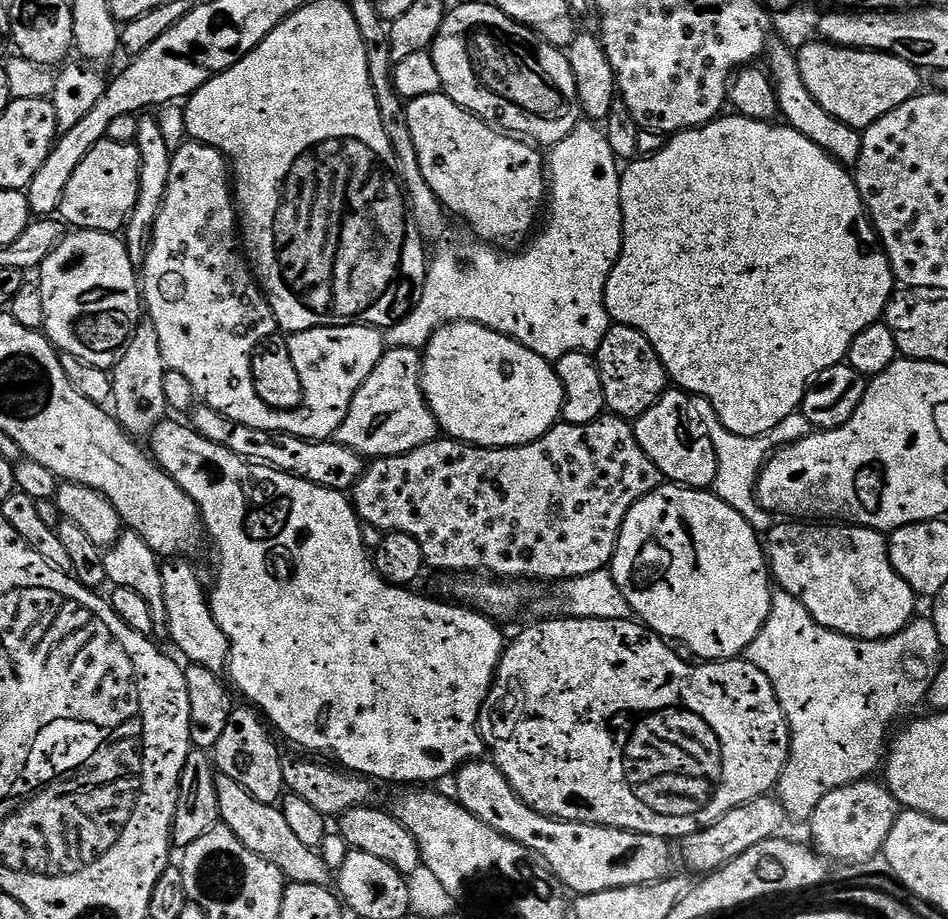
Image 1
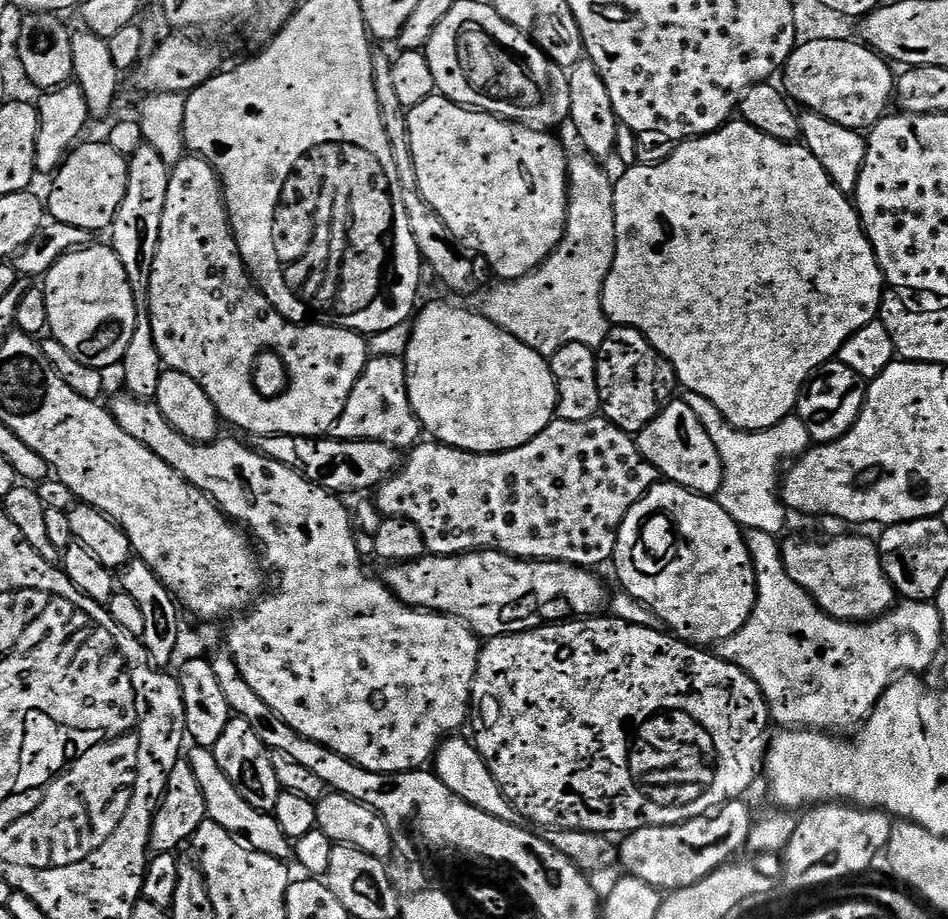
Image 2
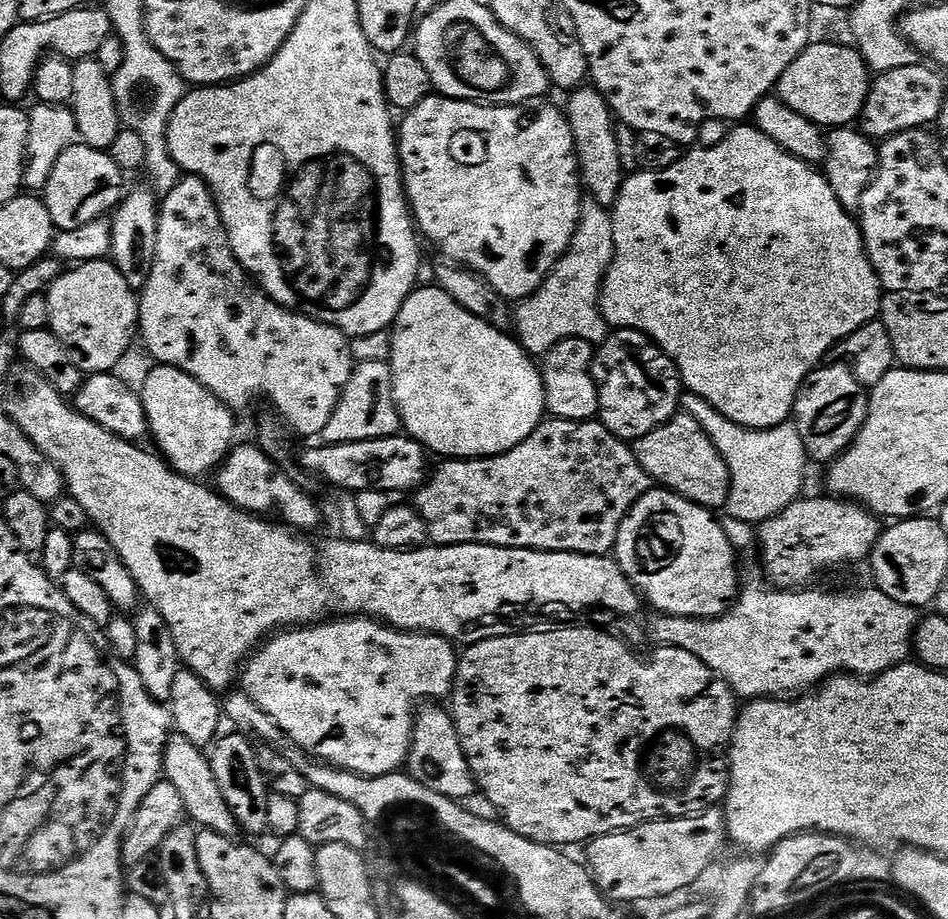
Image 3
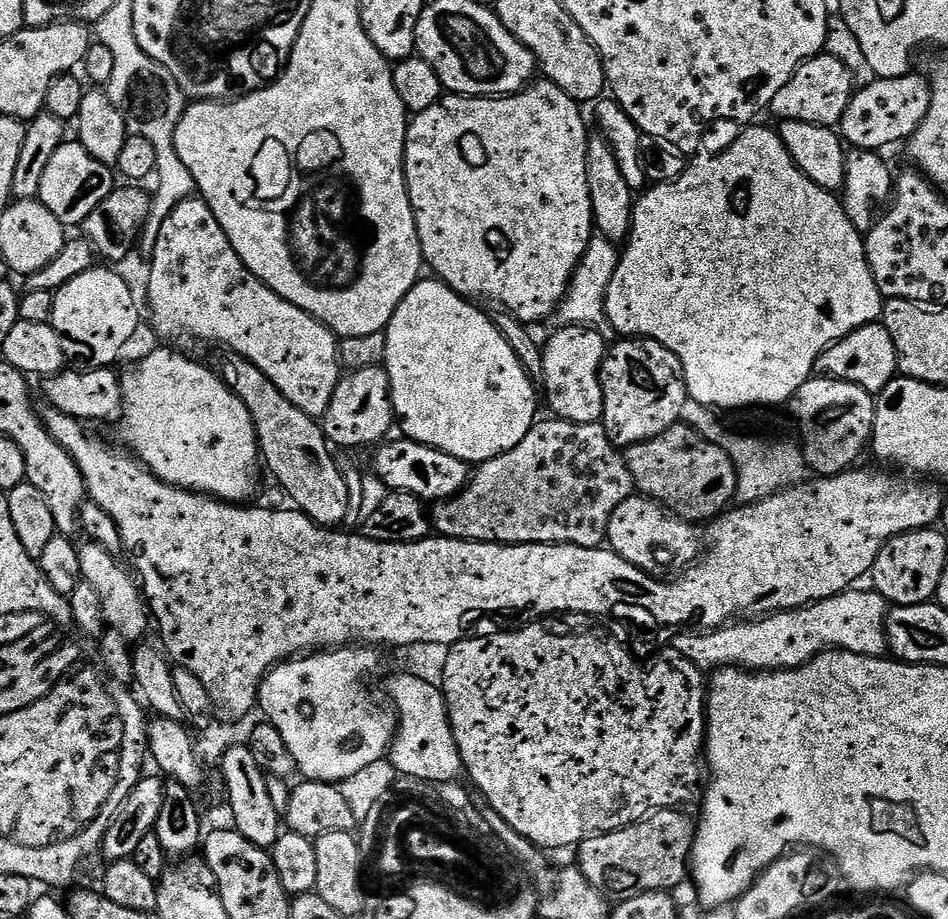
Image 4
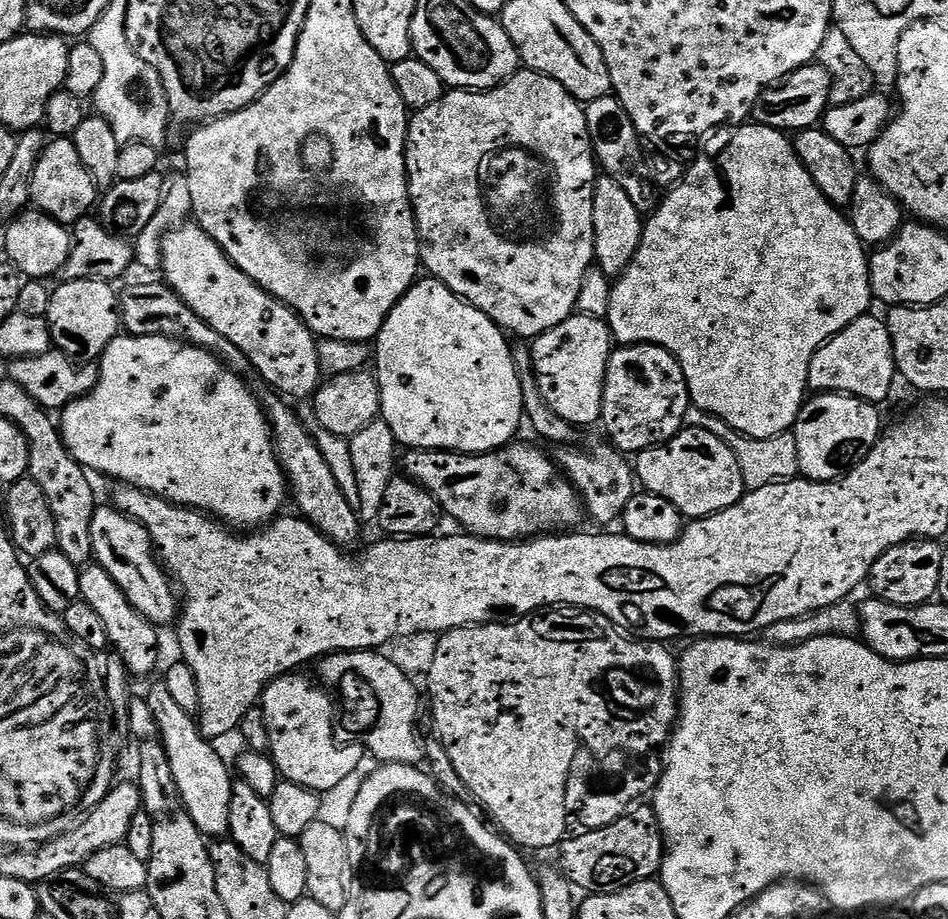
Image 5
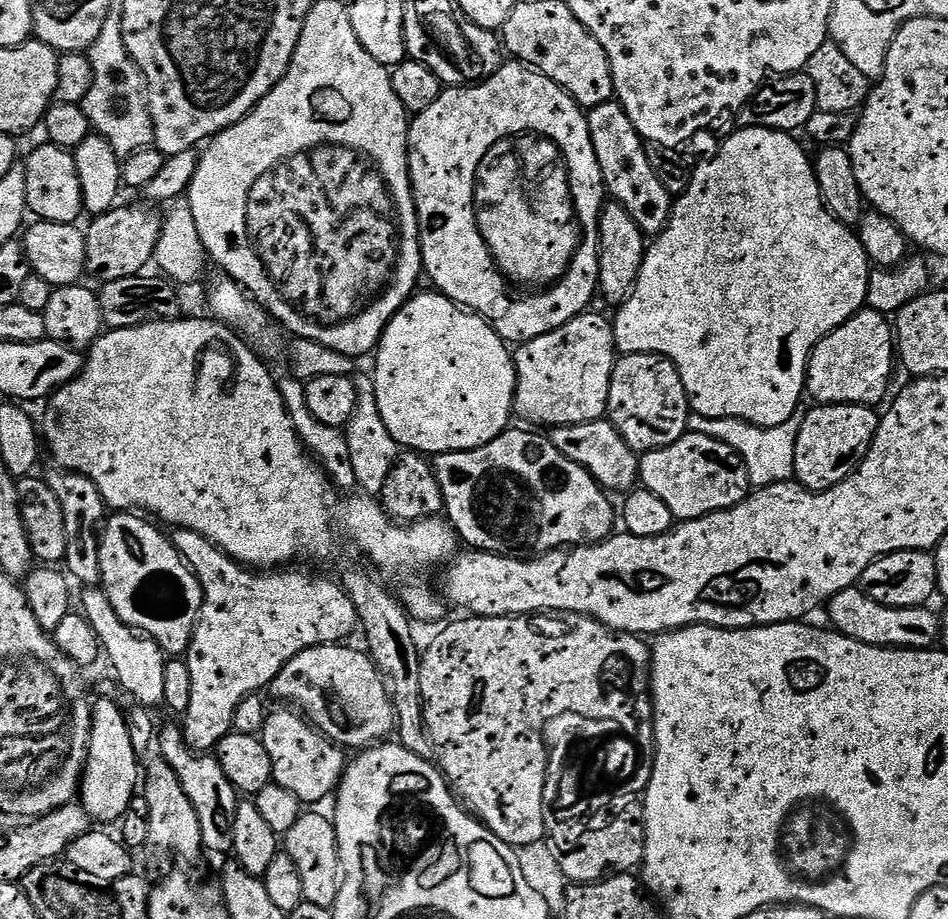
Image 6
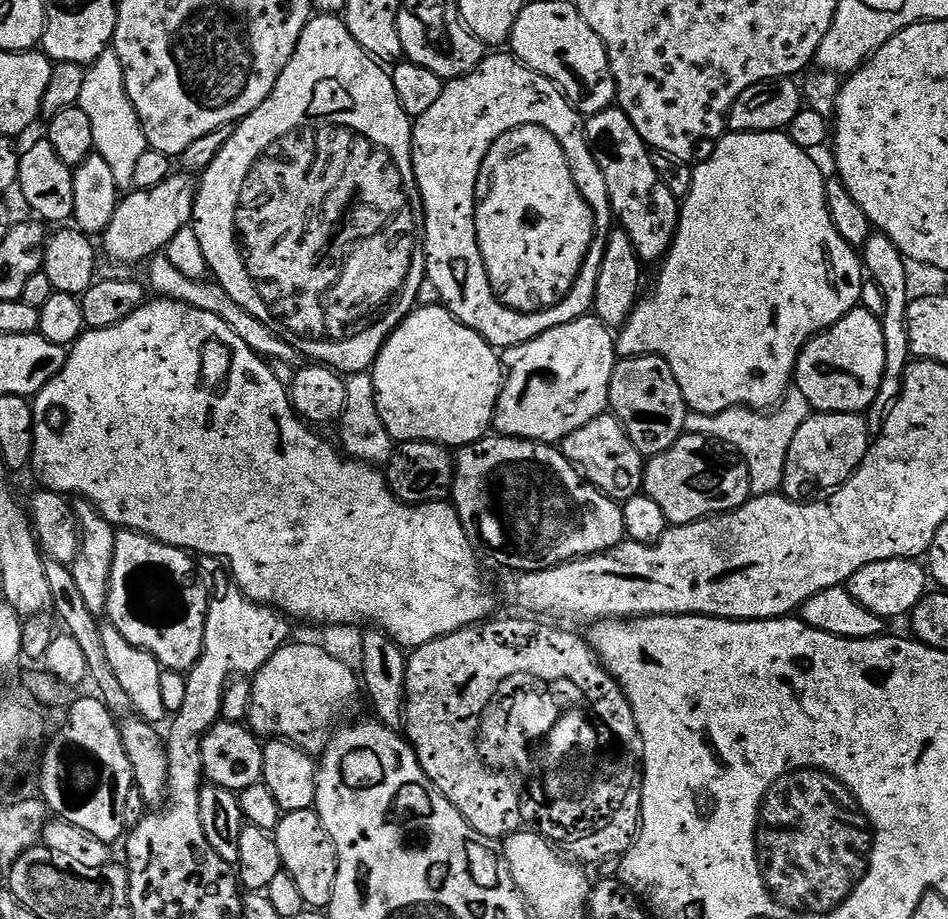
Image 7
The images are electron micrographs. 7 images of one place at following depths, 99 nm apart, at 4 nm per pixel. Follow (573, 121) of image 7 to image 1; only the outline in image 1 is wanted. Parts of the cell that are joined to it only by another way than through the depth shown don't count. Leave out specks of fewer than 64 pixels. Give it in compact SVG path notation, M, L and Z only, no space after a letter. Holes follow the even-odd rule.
M443 91L407 101L406 111L410 138L414 138L422 178L426 178L430 190L434 190L453 217L461 216L484 242L512 240L515 236L527 237L537 227L546 204L546 160L543 155L536 153L539 151L531 143L512 134L501 134L493 125L458 106Z

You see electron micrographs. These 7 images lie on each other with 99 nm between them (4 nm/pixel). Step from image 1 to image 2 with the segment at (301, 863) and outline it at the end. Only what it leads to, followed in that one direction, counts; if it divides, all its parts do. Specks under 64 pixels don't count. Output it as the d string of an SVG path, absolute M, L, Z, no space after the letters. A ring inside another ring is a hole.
M193 745L189 749L188 759L194 770L194 776L198 779L198 784L202 789L202 798L206 798L209 820L218 822L218 826L222 826L222 830L235 836L247 848L253 848L254 851L266 854L275 860L288 862L293 859L293 841L282 834L282 826L278 826L276 817L271 812L254 810L254 806L250 806L250 802L246 802L246 798L242 798L242 794L238 794L234 784L218 766L217 759L214 758L211 749Z

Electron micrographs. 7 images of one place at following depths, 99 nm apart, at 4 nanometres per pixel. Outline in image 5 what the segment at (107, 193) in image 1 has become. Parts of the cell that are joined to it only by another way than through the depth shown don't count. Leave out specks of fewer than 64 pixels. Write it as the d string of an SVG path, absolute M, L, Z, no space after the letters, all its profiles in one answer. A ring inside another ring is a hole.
M56 138L45 143L42 158L38 158L38 166L34 166L32 179L32 204L47 216L52 216L59 224L71 226L83 220L93 211L98 200L96 180L82 166L82 158L78 158L78 150L72 145L71 139Z

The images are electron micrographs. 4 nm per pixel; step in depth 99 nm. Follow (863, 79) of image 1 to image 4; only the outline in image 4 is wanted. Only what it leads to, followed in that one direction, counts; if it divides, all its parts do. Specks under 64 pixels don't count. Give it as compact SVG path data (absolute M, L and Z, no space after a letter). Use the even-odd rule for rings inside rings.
M821 54L805 60L790 82L774 94L770 112L771 115L780 116L781 121L797 120L830 128L839 125L846 106L852 101L853 91L853 78L848 67L838 57Z

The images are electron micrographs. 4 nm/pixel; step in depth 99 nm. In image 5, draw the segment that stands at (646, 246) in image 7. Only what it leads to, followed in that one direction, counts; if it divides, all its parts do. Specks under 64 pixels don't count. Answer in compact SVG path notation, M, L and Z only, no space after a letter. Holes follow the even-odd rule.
M609 94L590 102L584 108L586 126L590 130L592 150L596 153L597 165L602 169L603 175L614 178L627 196L638 206L641 214L655 212L658 203L658 188L648 176L644 145L642 137L636 131L634 122L630 122L630 114L626 114L615 95Z

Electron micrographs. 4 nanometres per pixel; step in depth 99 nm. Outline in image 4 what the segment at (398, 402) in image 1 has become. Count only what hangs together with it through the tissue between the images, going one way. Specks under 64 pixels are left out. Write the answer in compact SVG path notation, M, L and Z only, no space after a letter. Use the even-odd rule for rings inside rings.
M383 367L341 375L326 414L322 418L322 427L329 445L336 448L362 448L366 444L374 446L383 441L389 435L387 432L394 428L390 382Z

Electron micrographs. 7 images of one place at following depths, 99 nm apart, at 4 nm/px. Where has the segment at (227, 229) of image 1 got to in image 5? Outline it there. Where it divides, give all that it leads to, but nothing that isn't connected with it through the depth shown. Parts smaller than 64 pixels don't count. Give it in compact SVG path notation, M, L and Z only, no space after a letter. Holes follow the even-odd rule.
M195 222L181 224L165 238L162 258L162 273L164 272L165 276L163 279L168 287L180 295L182 302L186 302L186 306L190 306L190 310L194 310L194 314L198 314L202 322L214 326L214 330L218 330L222 338L230 338L230 342L234 342L234 346L238 346L238 350L242 350L242 354L250 358L259 379L264 379L272 387L269 389L293 401L307 401L316 395L316 390L322 383L316 345L318 337L309 330L304 319L294 309L262 290L262 286L258 286L242 270L238 270L238 266L225 254L222 246L218 246L218 242L210 238L206 230Z

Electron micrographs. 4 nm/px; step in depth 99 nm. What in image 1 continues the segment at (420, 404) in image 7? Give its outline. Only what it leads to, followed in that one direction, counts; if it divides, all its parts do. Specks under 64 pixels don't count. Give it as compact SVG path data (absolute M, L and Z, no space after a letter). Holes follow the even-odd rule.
M459 320L453 324L444 324L433 332L432 337L422 349L422 363L420 365L420 384L424 387L424 400L434 414L439 431L445 437L460 440L463 444L478 448L521 448L524 444L542 438L551 428L556 427L564 410L564 391L562 382L558 378L555 367L549 361L543 360L534 350L522 346L517 340L498 334L481 324Z

